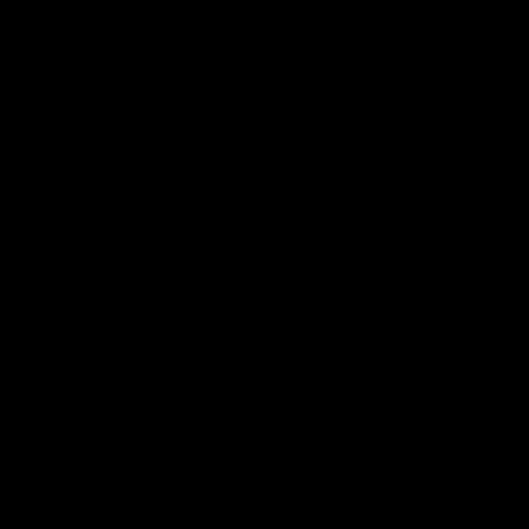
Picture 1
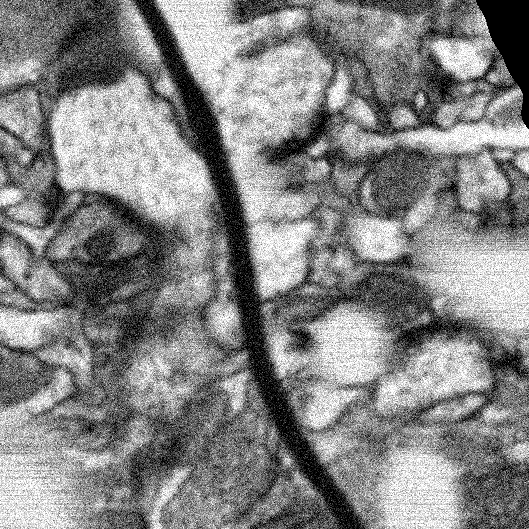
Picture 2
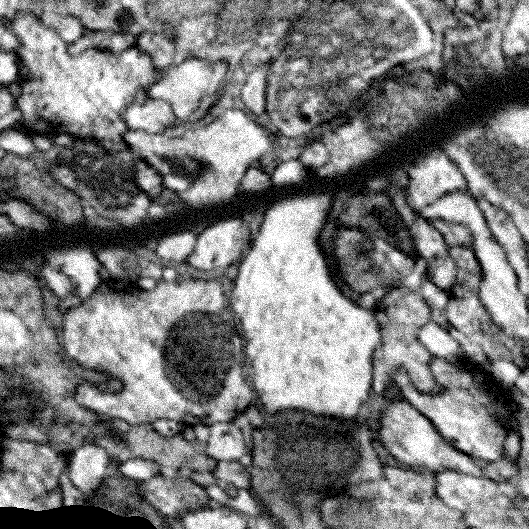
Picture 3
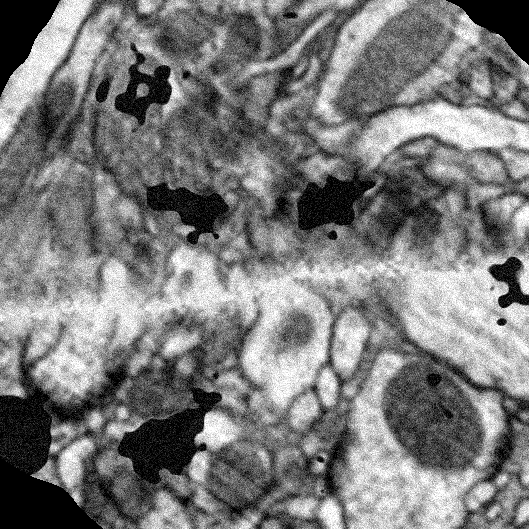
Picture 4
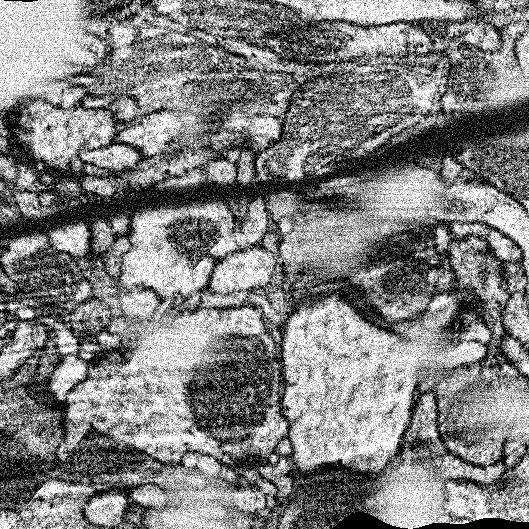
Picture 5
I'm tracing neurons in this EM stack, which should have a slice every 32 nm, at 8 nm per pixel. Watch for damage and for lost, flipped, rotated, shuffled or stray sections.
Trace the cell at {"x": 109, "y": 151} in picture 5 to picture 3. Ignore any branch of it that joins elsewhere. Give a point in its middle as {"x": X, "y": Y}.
{"x": 155, "y": 117}

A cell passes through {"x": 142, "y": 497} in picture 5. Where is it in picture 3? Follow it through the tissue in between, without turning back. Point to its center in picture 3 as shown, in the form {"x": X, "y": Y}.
{"x": 138, "y": 470}

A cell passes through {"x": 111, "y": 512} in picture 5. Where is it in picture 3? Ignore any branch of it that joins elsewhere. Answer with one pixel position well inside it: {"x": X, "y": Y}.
{"x": 87, "y": 469}

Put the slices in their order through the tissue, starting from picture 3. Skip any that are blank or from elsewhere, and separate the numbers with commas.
3, 2, 4, 5

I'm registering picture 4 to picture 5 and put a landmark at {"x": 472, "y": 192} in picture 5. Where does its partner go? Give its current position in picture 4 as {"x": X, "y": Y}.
{"x": 362, "y": 138}

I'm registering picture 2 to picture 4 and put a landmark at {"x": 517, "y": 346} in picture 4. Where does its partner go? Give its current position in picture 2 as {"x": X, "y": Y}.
{"x": 118, "y": 111}

